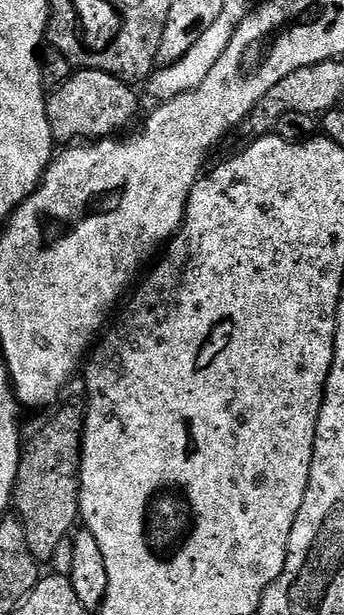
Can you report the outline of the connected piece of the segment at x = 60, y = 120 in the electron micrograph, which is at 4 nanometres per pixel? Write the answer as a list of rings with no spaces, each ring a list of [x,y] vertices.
[[[77,70],[56,92],[47,96],[48,120],[52,130],[52,138],[57,144],[72,145],[77,141],[99,141],[115,136],[119,127],[124,127],[136,115],[136,95],[129,84],[118,77],[101,71]]]

